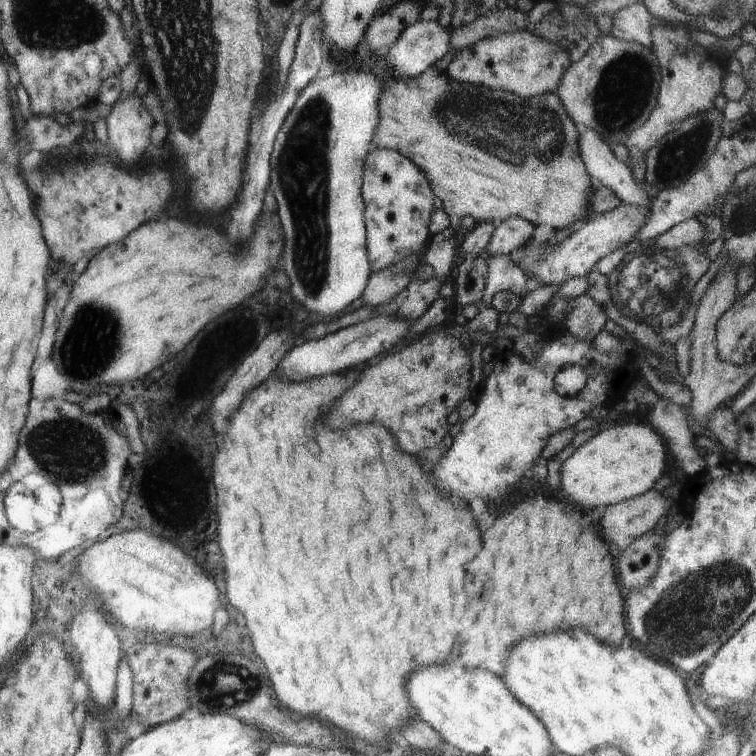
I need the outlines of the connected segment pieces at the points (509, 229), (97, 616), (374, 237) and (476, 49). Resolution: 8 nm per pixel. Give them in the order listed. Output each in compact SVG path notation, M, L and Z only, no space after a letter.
M518 217L506 219L504 224L495 227L488 248L493 254L508 255L512 250L524 246L533 237L534 226Z
M86 600L84 608L80 610L80 614L76 616L76 620L74 620L72 628L70 628L72 646L74 646L74 650L76 650L78 658L80 658L80 674L82 674L82 678L86 680L86 684L90 686L90 688L88 688L88 690L90 690L90 698L92 698L100 708L110 708L110 706L114 704L114 698L116 698L117 670L120 664L120 658L122 658L123 654L120 641L116 638L117 633L118 629L116 628L116 632L114 632L114 628L104 620L104 614L100 614L100 612L96 610L96 606L94 606L92 600Z
M372 148L364 160L361 195L372 271L394 264L401 256L412 254L428 243L431 237L428 224L435 194L424 171L411 160L394 149Z
M524 29L500 36L487 37L454 55L446 72L450 78L468 84L508 90L523 99L556 92L565 70L571 65L569 53L548 40Z

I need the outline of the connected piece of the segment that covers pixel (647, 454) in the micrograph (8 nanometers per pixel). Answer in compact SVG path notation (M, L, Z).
M648 422L613 425L598 432L576 449L574 454L562 464L562 488L568 496L574 498L576 504L584 508L610 506L623 500L633 499L650 489L657 489L657 481L664 476L666 470L666 444L657 432L652 430Z

